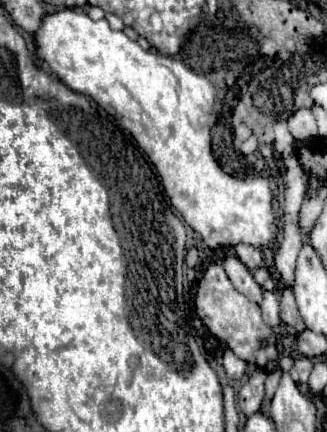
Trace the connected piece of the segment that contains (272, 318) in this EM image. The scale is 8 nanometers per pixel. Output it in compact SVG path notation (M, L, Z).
M262 288L262 302L260 302L260 308L262 308L262 316L264 316L264 322L268 326L278 326L280 324L280 316L278 316L278 298L274 296L274 292L268 292Z

